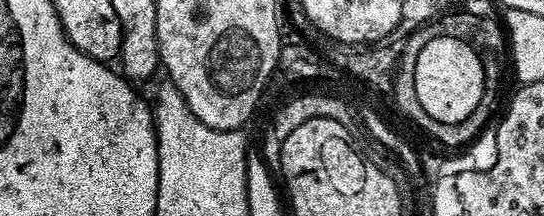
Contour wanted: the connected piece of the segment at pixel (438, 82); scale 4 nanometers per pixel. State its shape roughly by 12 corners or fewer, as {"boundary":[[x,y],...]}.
{"boundary":[[436,38],[419,51],[417,98],[456,125],[482,99],[477,51]]}

